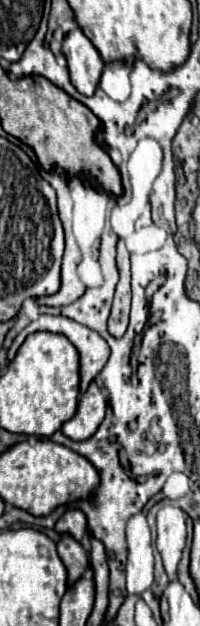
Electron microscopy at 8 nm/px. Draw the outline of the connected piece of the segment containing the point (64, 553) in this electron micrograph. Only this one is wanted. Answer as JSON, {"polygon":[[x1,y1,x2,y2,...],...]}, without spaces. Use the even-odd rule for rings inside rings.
{"polygon":[[62,535,58,543,58,555,68,571,68,587,70,587,70,583,76,583,88,569,88,553,76,539,72,539,70,535]]}

